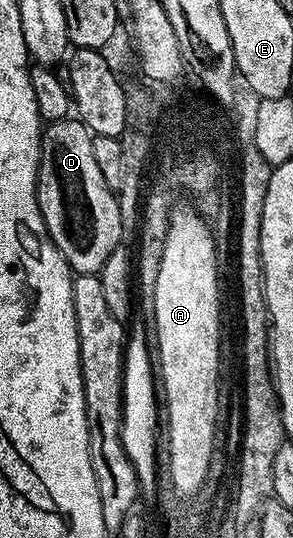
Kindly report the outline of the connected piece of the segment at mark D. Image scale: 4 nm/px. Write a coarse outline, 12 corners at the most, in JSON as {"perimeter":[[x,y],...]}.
{"perimeter":[[76,117],[40,136],[36,200],[76,275],[121,246],[117,192]]}

